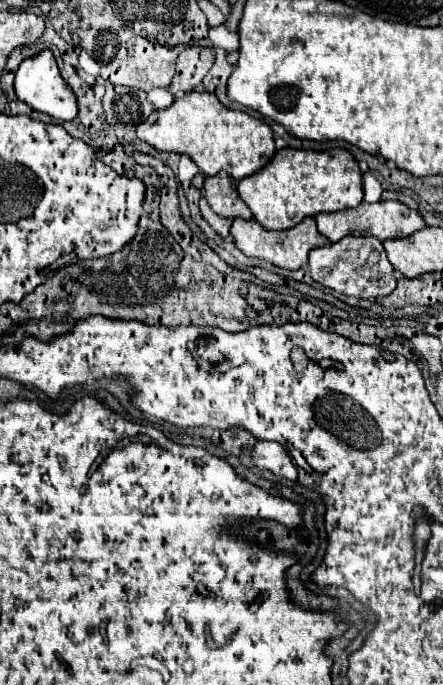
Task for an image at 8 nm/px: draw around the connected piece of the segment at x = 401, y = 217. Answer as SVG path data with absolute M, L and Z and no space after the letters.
M378 201L378 203L362 203L356 209L346 209L346 211L334 211L334 213L318 213L316 217L318 231L326 235L332 243L346 237L346 235L358 235L358 237L376 237L380 241L386 239L400 239L408 237L414 231L420 231L426 227L424 219L418 215L418 211L408 209L400 201Z

